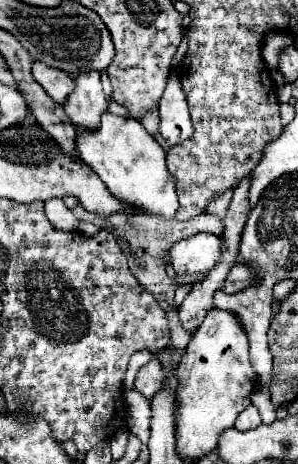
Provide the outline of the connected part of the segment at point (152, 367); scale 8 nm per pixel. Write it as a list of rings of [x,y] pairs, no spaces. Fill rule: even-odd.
[[[157,360],[147,362],[135,378],[135,390],[141,392],[145,398],[151,398],[163,384],[163,372],[161,372],[161,364]]]

